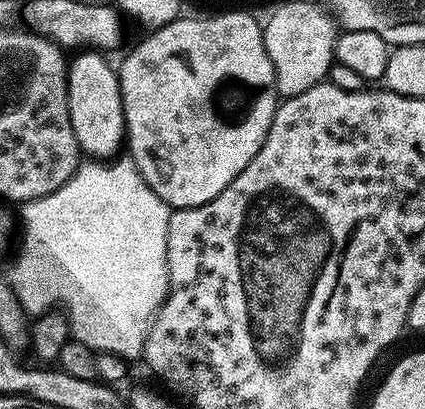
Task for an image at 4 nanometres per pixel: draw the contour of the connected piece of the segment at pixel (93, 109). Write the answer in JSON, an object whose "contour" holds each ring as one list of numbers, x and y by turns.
{"contour":[[83,50,70,57,67,65,67,101,69,122,84,157,106,162,125,144,127,123,123,117,123,99,116,69,99,50]]}

